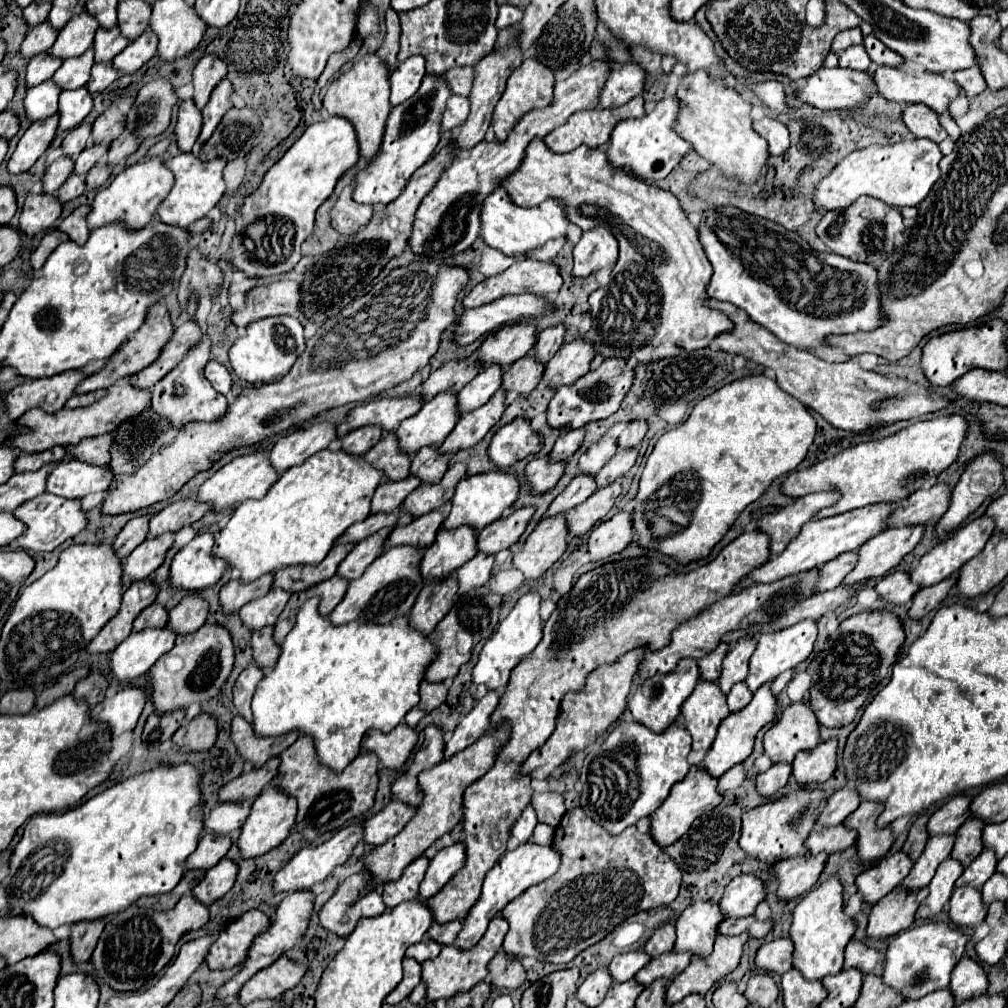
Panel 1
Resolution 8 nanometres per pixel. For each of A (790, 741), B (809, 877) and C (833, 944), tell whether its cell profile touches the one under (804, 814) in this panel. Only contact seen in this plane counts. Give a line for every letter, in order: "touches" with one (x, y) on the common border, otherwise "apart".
A: apart
B: touches (789, 858)
C: apart

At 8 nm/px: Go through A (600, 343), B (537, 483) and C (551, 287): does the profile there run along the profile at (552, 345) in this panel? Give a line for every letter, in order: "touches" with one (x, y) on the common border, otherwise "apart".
A: apart
B: apart
C: apart

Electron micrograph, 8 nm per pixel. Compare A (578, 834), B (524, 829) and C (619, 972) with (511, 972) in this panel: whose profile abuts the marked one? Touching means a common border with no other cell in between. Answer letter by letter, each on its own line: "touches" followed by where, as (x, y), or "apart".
A: touches (513, 955)
B: apart
C: apart

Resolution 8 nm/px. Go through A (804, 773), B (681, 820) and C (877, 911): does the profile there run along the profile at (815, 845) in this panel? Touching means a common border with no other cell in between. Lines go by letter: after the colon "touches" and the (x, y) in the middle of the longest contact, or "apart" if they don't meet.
A: apart
B: apart
C: apart

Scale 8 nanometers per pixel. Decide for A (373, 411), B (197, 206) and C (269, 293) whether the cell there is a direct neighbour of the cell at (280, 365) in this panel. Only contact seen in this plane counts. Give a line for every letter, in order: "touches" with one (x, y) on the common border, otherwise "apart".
A: apart
B: apart
C: touches (271, 317)

